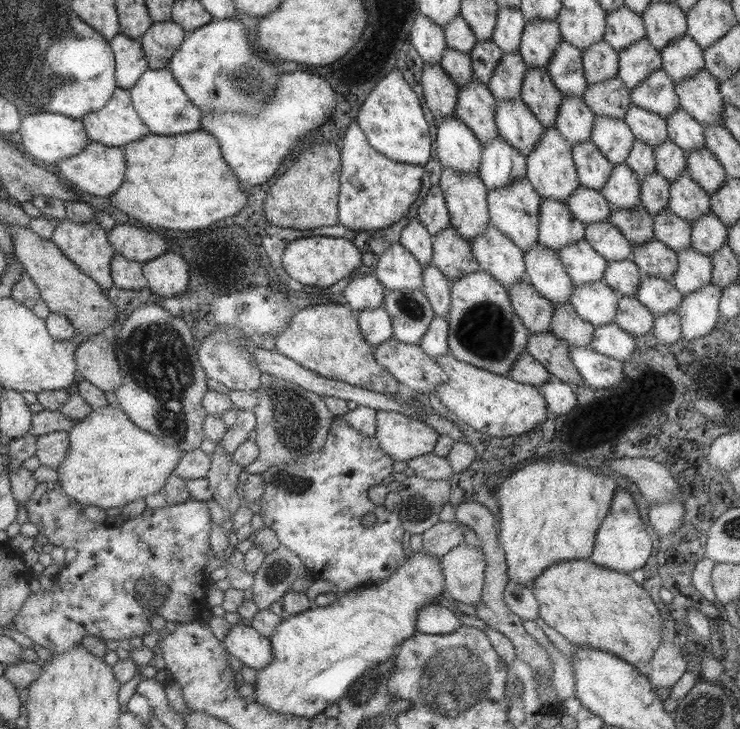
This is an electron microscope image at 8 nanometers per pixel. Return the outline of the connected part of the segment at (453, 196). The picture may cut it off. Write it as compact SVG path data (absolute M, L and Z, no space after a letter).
M452 168L442 169L439 185L451 216L451 226L460 237L473 242L491 224L487 200L489 188L484 184L479 173L464 173Z

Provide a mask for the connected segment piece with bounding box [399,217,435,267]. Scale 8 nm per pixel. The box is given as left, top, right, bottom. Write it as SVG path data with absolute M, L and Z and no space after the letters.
M414 217L402 230L399 244L412 252L419 264L424 267L433 261L434 240L435 238L430 235L417 217Z

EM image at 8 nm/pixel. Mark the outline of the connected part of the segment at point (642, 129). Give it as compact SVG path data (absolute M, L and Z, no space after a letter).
M634 103L628 107L624 122L631 128L635 139L654 148L670 139L666 119Z

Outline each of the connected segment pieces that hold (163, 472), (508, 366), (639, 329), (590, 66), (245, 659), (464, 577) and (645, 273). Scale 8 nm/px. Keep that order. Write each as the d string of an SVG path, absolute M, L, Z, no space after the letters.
M119 407L93 409L69 432L70 449L57 468L58 483L72 500L117 512L137 498L162 491L183 451L138 428Z
M476 270L453 282L449 319L449 352L458 360L511 378L516 359L526 351L530 331L511 306L508 289L488 272Z
M623 296L618 302L614 322L624 331L642 340L654 327L655 315L636 296Z
M603 39L582 51L584 74L588 84L596 84L619 75L618 53Z
M242 622L232 625L223 642L232 656L250 668L260 670L274 659L270 639Z
M462 542L442 557L445 588L454 600L474 605L482 598L485 568L483 550Z
M654 237L641 246L633 247L631 258L638 266L641 279L656 276L672 282L678 269L677 254Z

